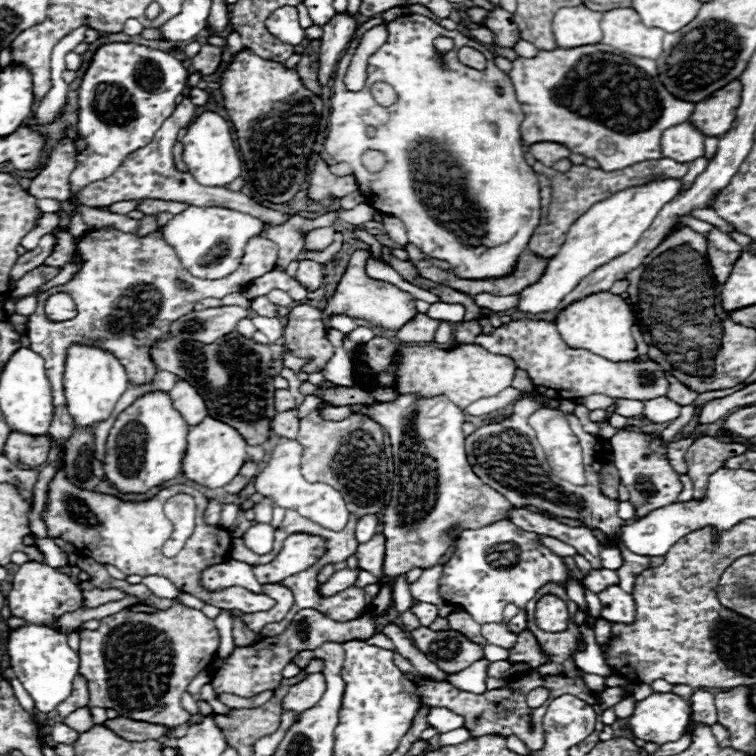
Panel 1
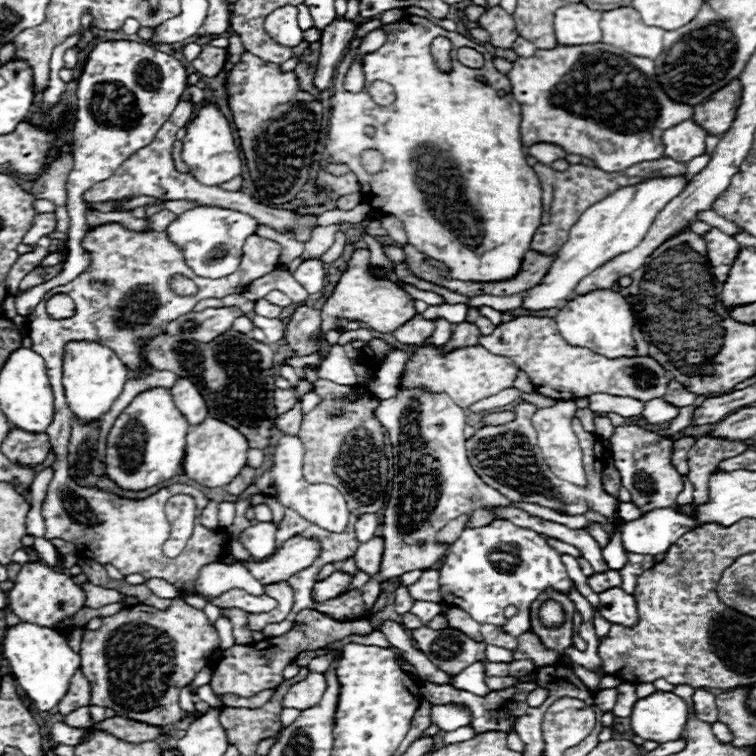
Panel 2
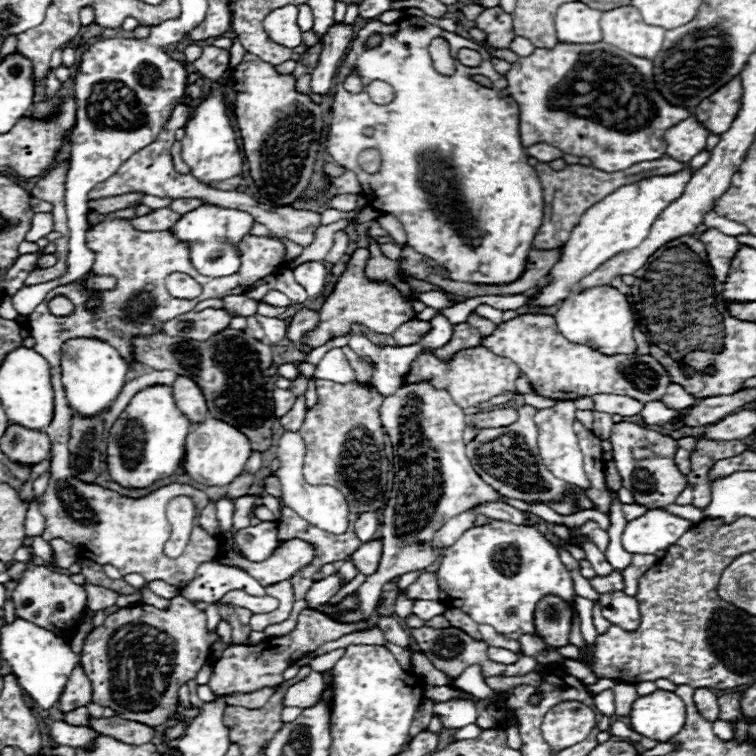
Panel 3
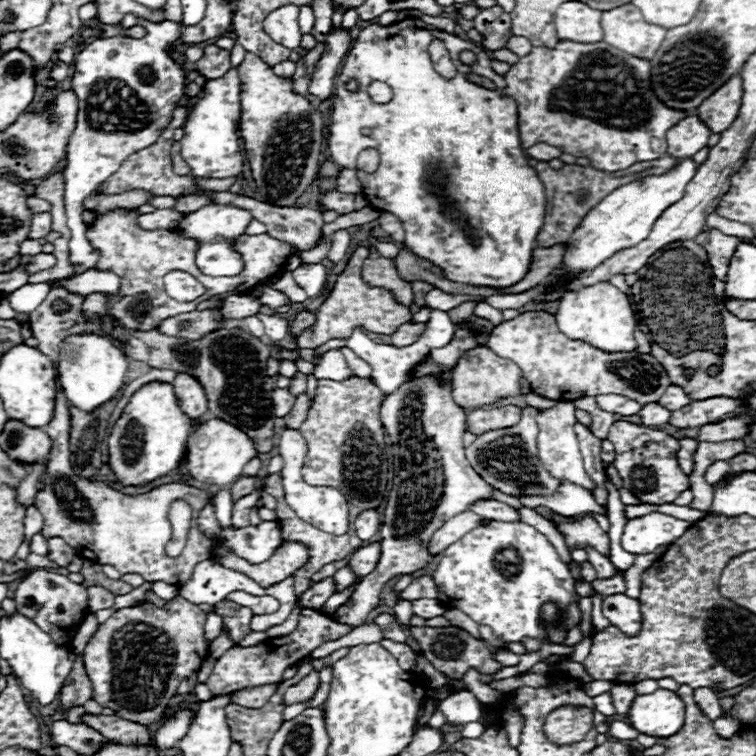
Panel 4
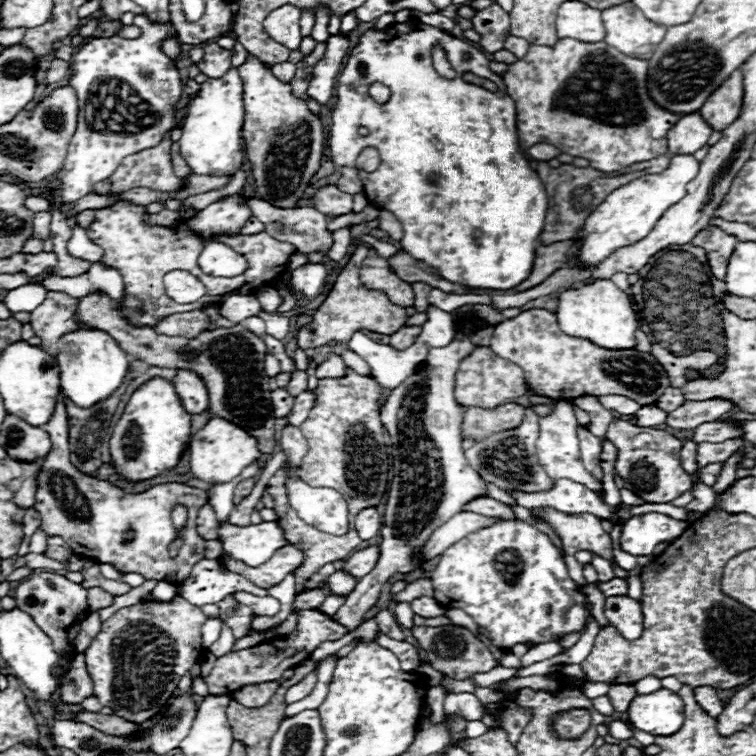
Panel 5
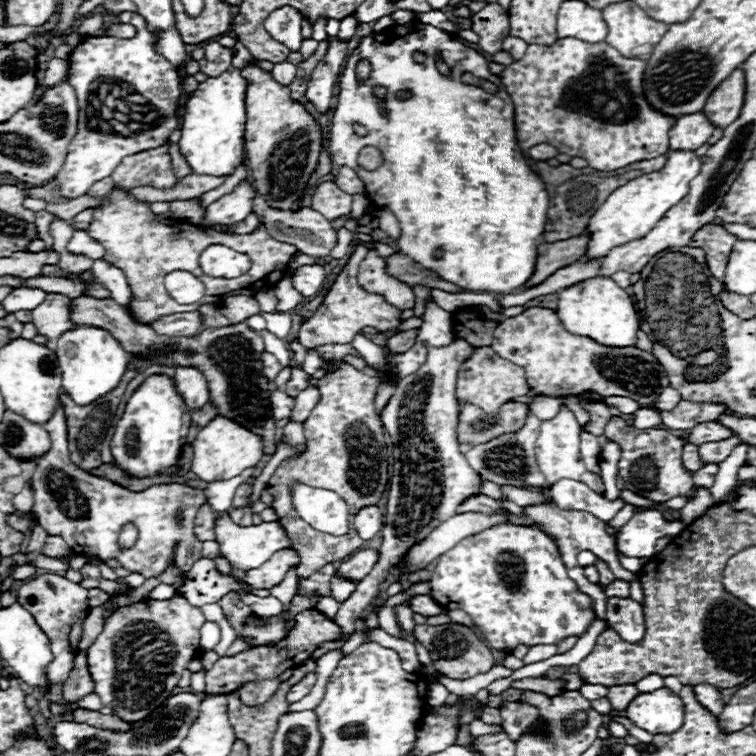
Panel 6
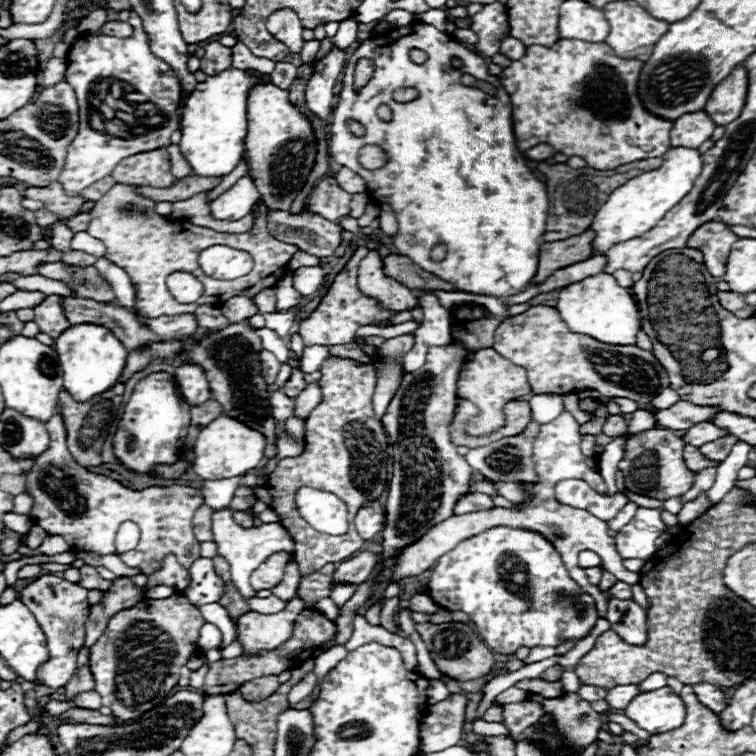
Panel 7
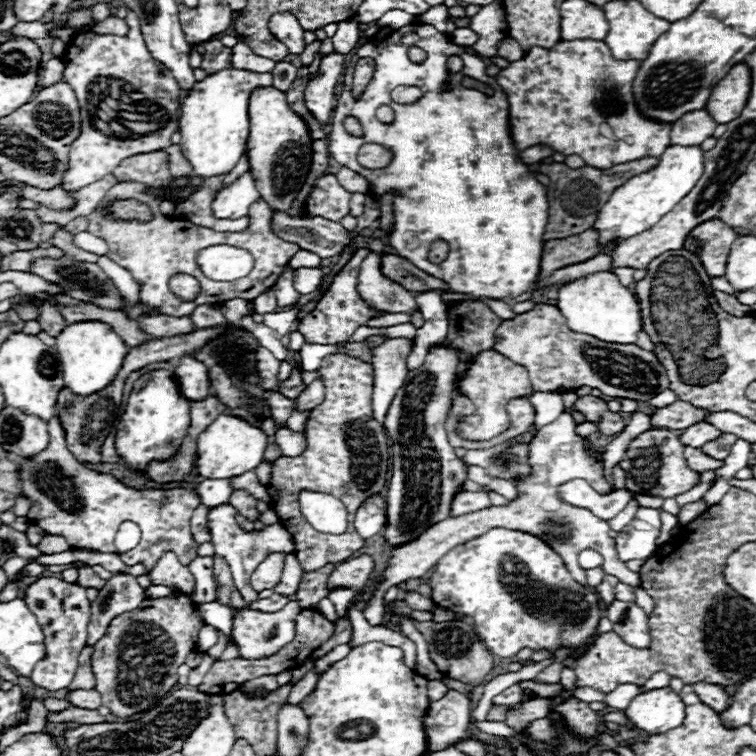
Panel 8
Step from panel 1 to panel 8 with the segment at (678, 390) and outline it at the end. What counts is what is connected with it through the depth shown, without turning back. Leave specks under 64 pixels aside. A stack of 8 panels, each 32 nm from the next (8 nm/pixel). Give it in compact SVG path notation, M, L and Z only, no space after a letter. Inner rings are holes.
M668 388L668 390L664 390L664 392L660 392L656 398L651 398L648 403L652 406L656 406L656 408L664 408L664 406L670 406L670 404L674 404L678 400L678 396Z

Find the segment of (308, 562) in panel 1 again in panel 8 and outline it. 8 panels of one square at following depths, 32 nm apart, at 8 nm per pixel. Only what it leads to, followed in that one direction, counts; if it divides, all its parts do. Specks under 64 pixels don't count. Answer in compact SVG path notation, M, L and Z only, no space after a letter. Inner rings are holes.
M270 554L254 572L250 578L250 584L256 592L266 590L266 588L274 588L280 582L280 574L284 570L284 560L286 554Z

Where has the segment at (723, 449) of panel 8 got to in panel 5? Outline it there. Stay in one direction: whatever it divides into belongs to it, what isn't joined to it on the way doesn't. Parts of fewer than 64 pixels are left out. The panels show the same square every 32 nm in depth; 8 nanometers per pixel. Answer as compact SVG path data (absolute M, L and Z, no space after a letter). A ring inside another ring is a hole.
M740 438L726 440L726 442L702 442L702 444L698 444L698 454L696 454L698 470L706 468L712 462L728 460L740 448L744 448L744 442Z

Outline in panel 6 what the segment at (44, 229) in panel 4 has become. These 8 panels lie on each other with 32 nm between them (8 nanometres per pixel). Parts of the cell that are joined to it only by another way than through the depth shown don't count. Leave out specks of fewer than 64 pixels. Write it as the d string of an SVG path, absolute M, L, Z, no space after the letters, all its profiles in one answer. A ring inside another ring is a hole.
M42 210L42 212L36 214L36 232L38 232L38 238L44 240L44 234L48 232L48 226L50 226L52 218L54 216L50 212L46 212L46 210Z

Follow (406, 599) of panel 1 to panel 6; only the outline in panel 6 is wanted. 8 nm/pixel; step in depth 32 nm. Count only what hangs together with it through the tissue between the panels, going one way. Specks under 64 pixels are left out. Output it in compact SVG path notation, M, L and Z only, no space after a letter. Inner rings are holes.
M398 604L396 606L396 620L398 620L398 624L400 624L400 628L404 630L404 632L408 632L408 634L412 634L414 632L414 620L412 620L412 610L410 610L410 606L408 604Z

